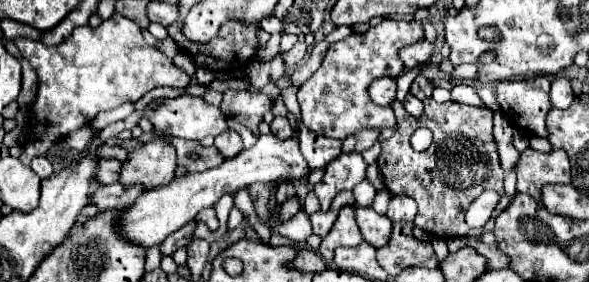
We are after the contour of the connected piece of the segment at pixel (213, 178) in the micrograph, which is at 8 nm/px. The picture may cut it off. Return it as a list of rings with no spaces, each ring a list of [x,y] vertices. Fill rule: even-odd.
[[[290,137],[292,147],[252,147],[244,149],[240,155],[226,159],[222,165],[202,171],[202,173],[186,173],[182,177],[174,177],[168,185],[154,187],[144,191],[126,213],[122,213],[120,231],[126,239],[140,243],[144,247],[160,245],[170,233],[184,227],[184,223],[192,221],[200,209],[214,207],[216,201],[226,195],[234,193],[240,187],[248,187],[256,181],[272,183],[272,181],[286,181],[294,183],[308,177],[310,167],[302,153],[298,151],[298,137]]]

